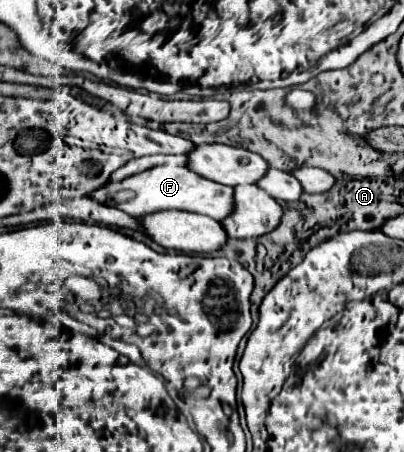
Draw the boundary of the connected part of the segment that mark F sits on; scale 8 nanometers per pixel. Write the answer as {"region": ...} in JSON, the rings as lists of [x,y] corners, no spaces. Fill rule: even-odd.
{"region":[[[171,165],[151,167],[143,173],[127,177],[123,181],[115,181],[115,183],[109,181],[109,183],[101,185],[99,189],[91,191],[87,197],[91,197],[93,201],[99,201],[99,203],[105,203],[105,205],[111,203],[113,207],[117,207],[133,217],[155,213],[155,211],[165,211],[165,209],[179,209],[179,211],[209,215],[211,219],[219,221],[219,219],[225,219],[227,215],[231,215],[231,207],[233,207],[233,187],[203,179],[203,177],[195,175],[193,171],[187,171],[187,167],[171,167]],[[121,189],[131,189],[135,193],[135,197],[125,203],[111,203],[109,193],[115,193]]]}

